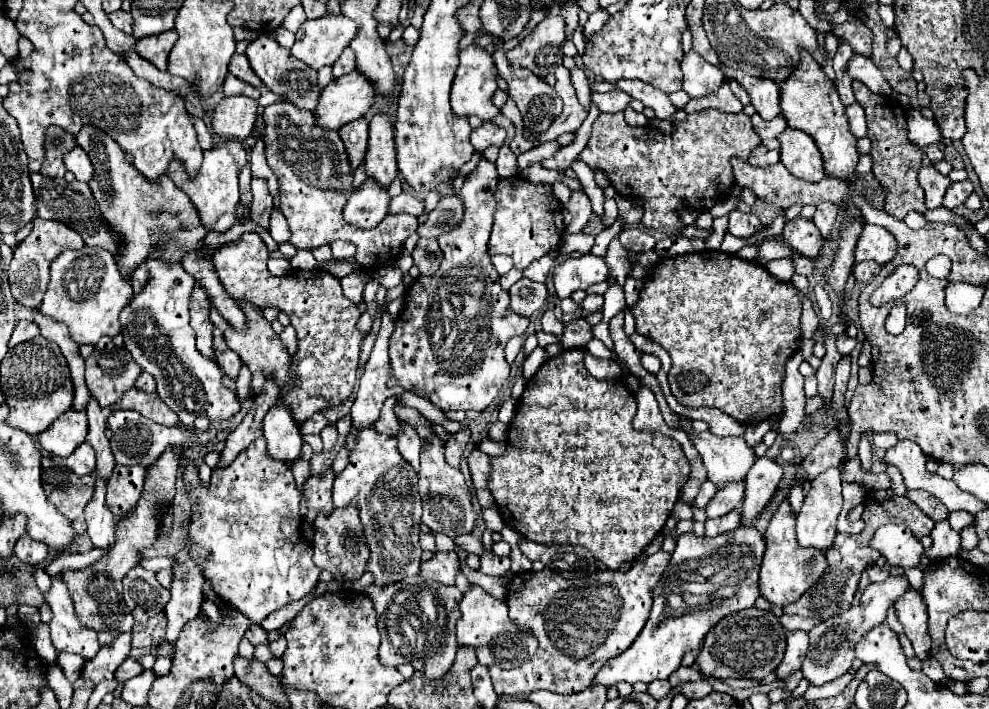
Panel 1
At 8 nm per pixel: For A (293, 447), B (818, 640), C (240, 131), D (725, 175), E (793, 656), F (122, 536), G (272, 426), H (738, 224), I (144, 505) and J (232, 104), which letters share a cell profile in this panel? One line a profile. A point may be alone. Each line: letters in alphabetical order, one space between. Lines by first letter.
A G
B
C J
D
E
F I
H

